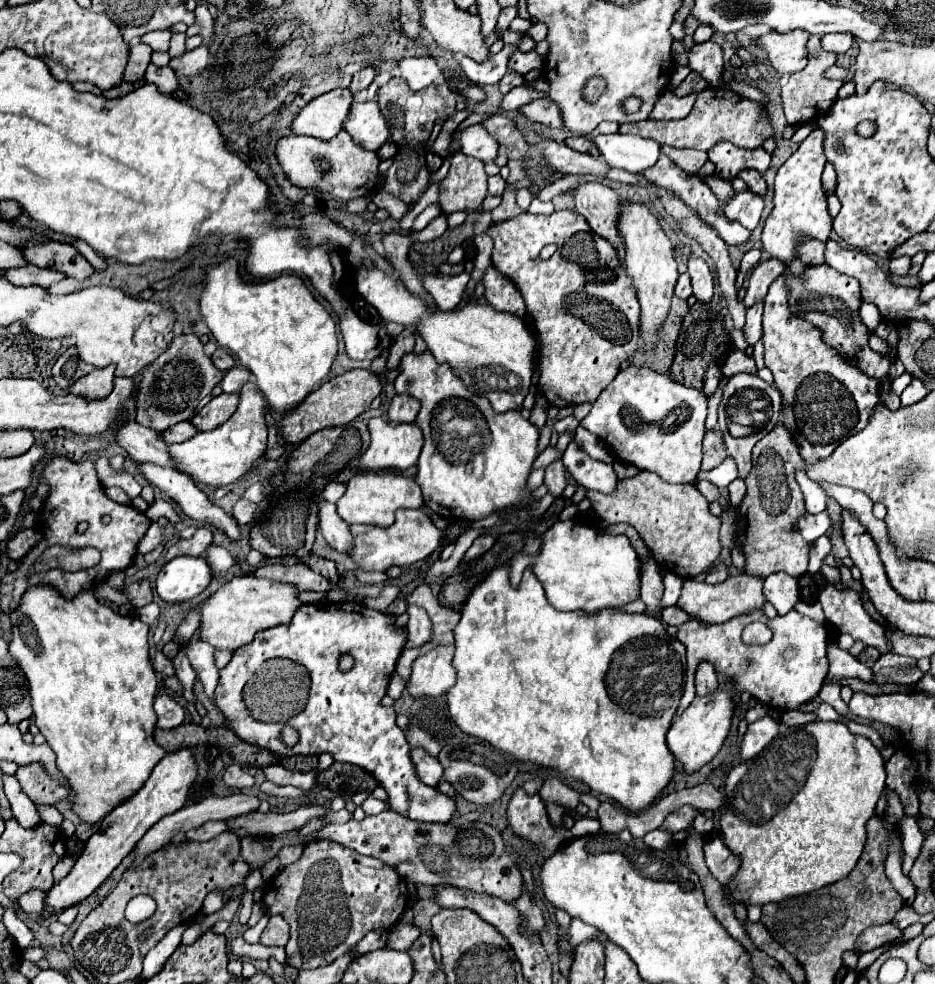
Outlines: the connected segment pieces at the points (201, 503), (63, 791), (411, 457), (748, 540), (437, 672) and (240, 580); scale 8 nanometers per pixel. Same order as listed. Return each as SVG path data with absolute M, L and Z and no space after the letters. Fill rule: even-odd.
M137 464L139 472L145 476L147 482L157 486L161 492L165 492L173 502L177 502L189 518L197 522L207 522L223 530L231 540L239 538L239 526L231 516L227 516L219 506L209 502L209 498L193 484L193 480L187 474L177 472L175 468L163 468L157 464Z
M37 762L19 766L15 778L19 780L23 792L27 792L27 796L33 800L33 804L57 804L69 794L69 788L55 776L49 776L47 770Z
M381 418L369 420L371 446L361 456L361 468L379 472L385 468L407 470L417 464L423 448L423 434L417 424L385 424Z
M775 426L753 448L753 468L745 480L747 494L739 508L739 518L745 522L745 558L747 574L769 576L771 572L787 572L801 576L809 564L809 544L795 532L795 520L805 514L805 500L795 480L795 468L801 466L799 448L791 440L791 434L783 426ZM785 484L787 494L781 486Z
M453 644L439 646L413 662L413 674L407 684L411 696L443 696L455 684L455 668L451 664Z
M253 574L237 576L225 582L215 594L211 594L205 602L195 606L193 610L199 612L199 634L201 640L209 642L219 650L237 650L243 644L249 644L255 632L289 624L295 610L301 606L297 598L299 590L291 584L271 582L267 578L257 578Z

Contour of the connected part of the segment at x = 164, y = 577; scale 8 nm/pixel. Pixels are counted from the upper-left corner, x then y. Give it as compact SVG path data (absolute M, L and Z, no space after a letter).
M177 556L157 576L157 594L165 602L189 602L211 582L213 574L203 556Z

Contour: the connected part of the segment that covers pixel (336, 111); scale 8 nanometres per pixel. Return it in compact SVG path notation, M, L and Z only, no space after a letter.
M335 88L309 100L291 122L293 134L331 140L331 136L343 130L343 122L347 118L351 102L353 96L347 88Z

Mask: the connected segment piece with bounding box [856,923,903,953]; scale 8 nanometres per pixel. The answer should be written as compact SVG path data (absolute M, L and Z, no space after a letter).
M891 923L872 926L862 932L859 936L856 948L859 953L871 951L886 944L887 942L899 938L902 933L903 930L896 928Z

